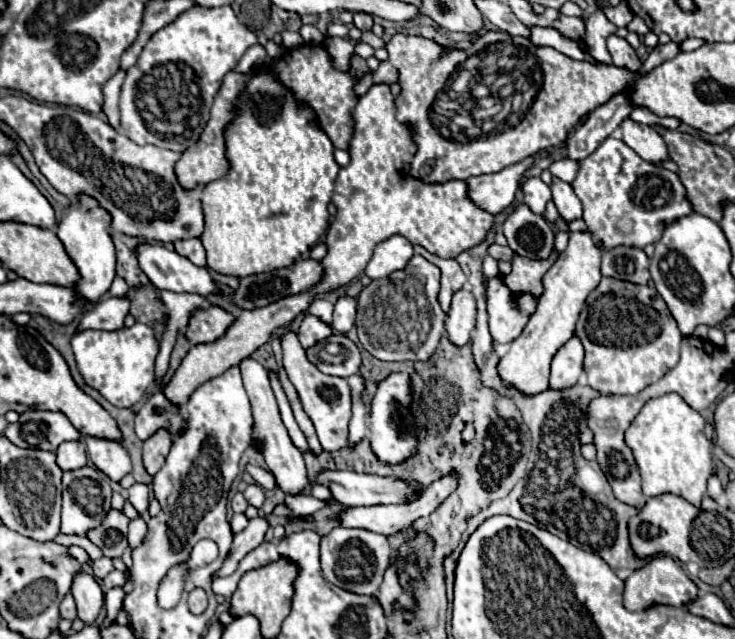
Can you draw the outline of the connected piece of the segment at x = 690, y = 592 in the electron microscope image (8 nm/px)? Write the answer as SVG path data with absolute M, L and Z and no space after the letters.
M656 556L652 558L646 566L634 570L626 578L626 588L624 588L624 608L630 612L644 610L652 604L670 604L670 606L684 606L686 602L694 600L698 596L696 584L686 576L682 566L670 558L670 556Z

